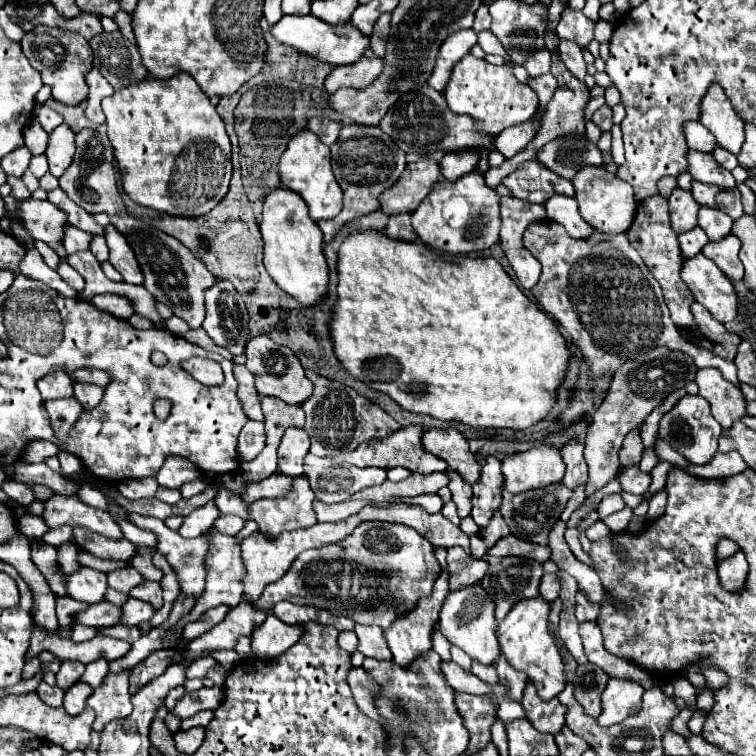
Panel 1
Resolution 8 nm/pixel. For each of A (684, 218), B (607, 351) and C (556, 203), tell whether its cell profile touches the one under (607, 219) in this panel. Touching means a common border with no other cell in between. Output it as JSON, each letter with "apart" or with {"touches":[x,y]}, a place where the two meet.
{"A":"apart","B":{"touches":[608,234]},"C":{"touches":[580,214]}}

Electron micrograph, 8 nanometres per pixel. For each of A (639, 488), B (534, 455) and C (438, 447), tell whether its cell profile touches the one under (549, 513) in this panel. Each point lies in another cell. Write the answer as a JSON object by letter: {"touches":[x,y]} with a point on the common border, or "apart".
{"A":"apart","B":{"touches":[530,490]},"C":"apart"}

